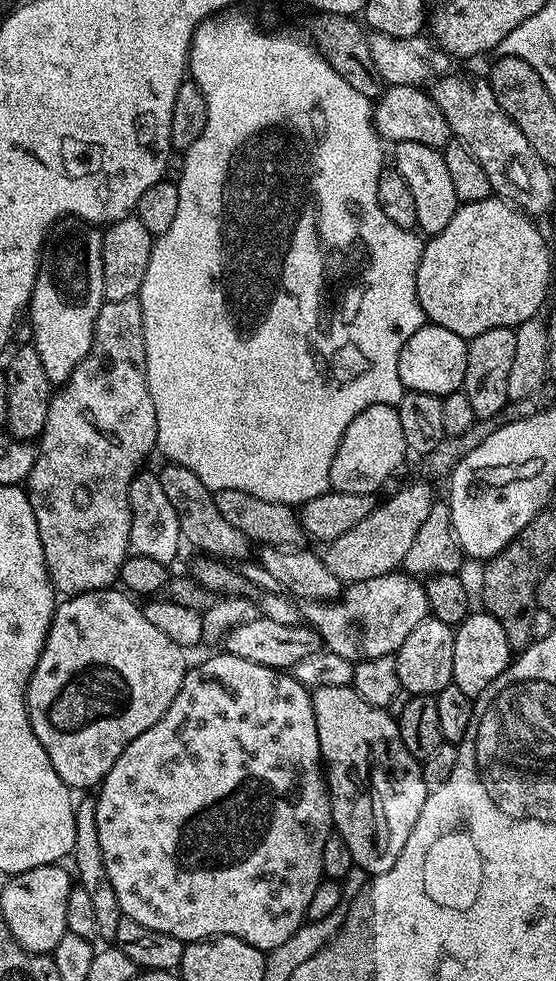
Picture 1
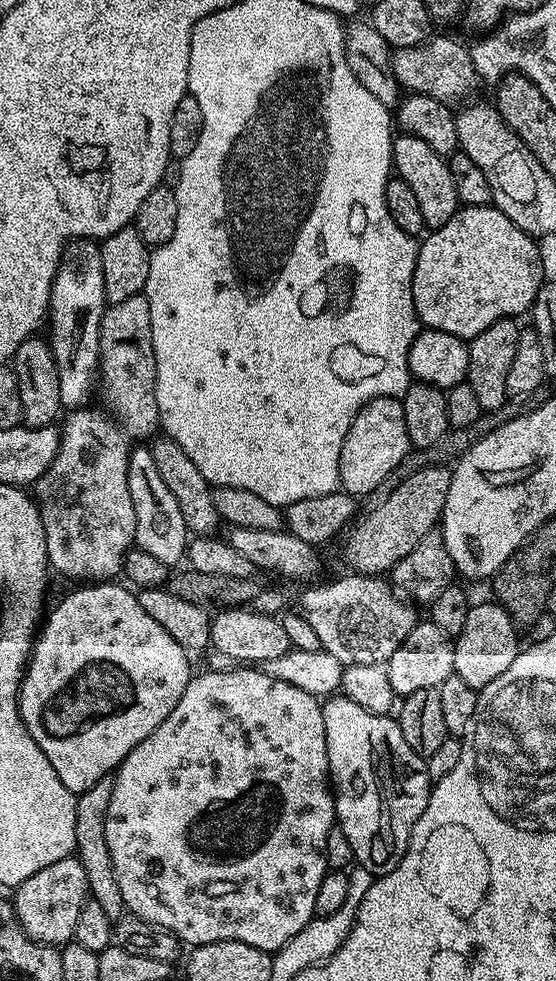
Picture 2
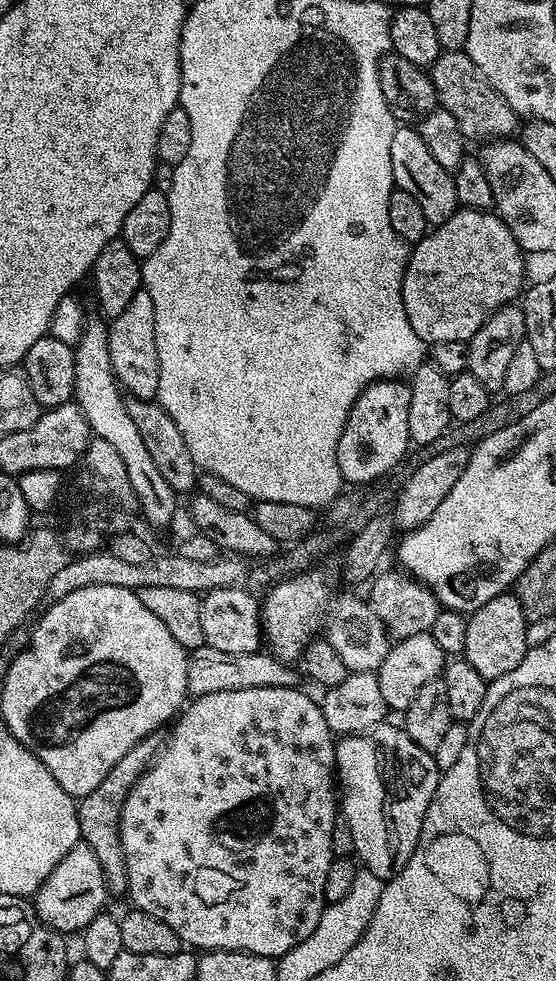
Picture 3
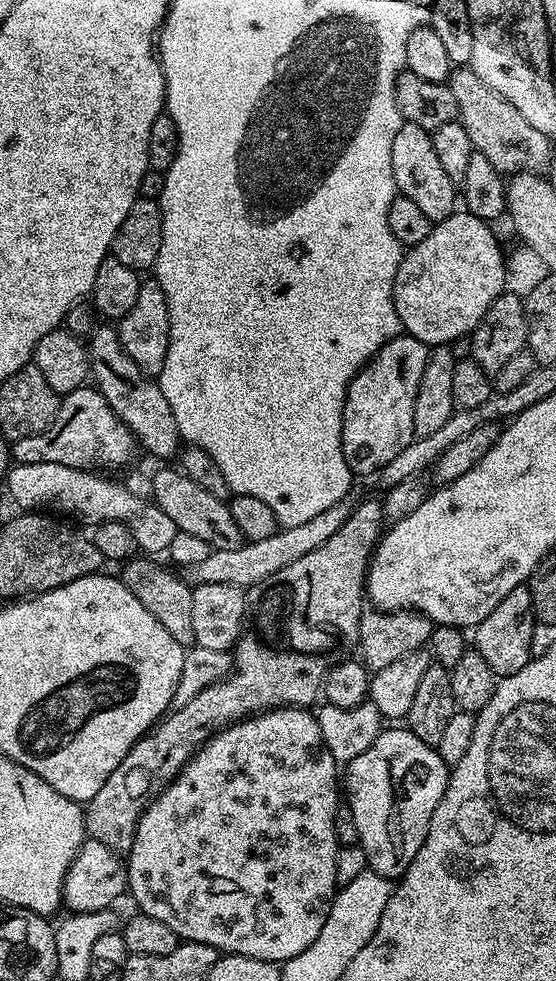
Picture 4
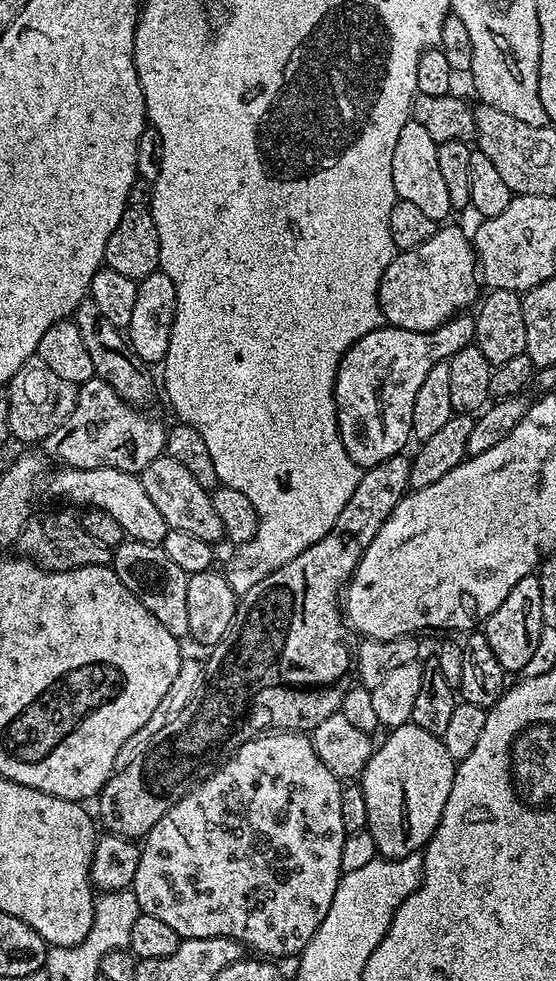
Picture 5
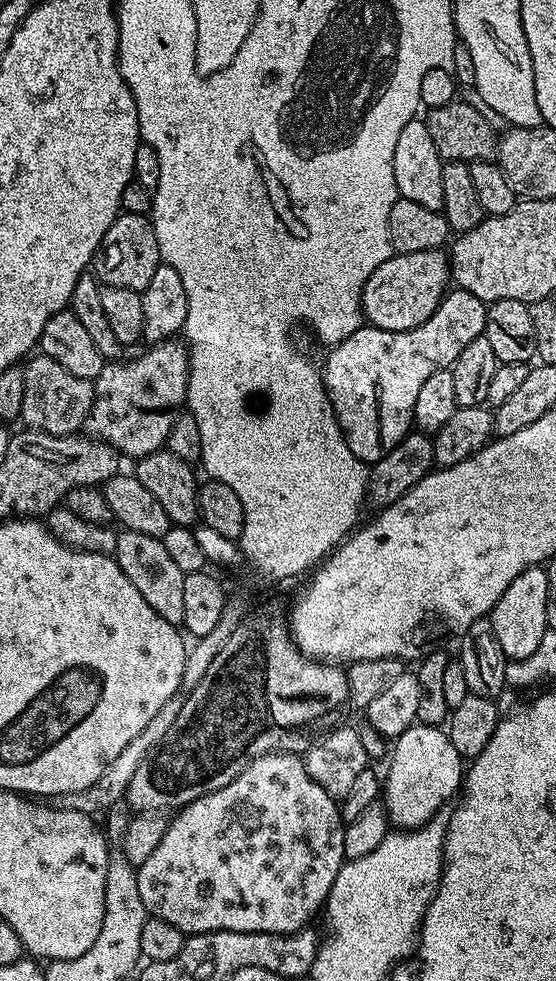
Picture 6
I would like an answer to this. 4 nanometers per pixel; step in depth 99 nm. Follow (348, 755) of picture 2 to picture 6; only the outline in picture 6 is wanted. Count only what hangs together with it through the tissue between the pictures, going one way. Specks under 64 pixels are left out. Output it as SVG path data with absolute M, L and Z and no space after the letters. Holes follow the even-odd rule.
M419 722L395 737L387 764L388 773L382 776L382 803L388 812L389 825L400 830L420 828L433 819L445 807L444 803L461 791L466 775L465 761L458 750L454 750L454 742L450 742L447 731Z

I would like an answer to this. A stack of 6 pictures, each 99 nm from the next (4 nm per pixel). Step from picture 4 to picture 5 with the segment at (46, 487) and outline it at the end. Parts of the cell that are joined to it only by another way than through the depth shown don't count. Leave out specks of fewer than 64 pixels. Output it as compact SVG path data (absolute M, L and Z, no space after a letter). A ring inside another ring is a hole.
M63 467L60 471L47 477L49 492L81 508L105 510L121 523L125 535L129 539L159 544L169 530L168 523L159 509L148 497L139 477L133 472L114 470L113 467L70 468Z

